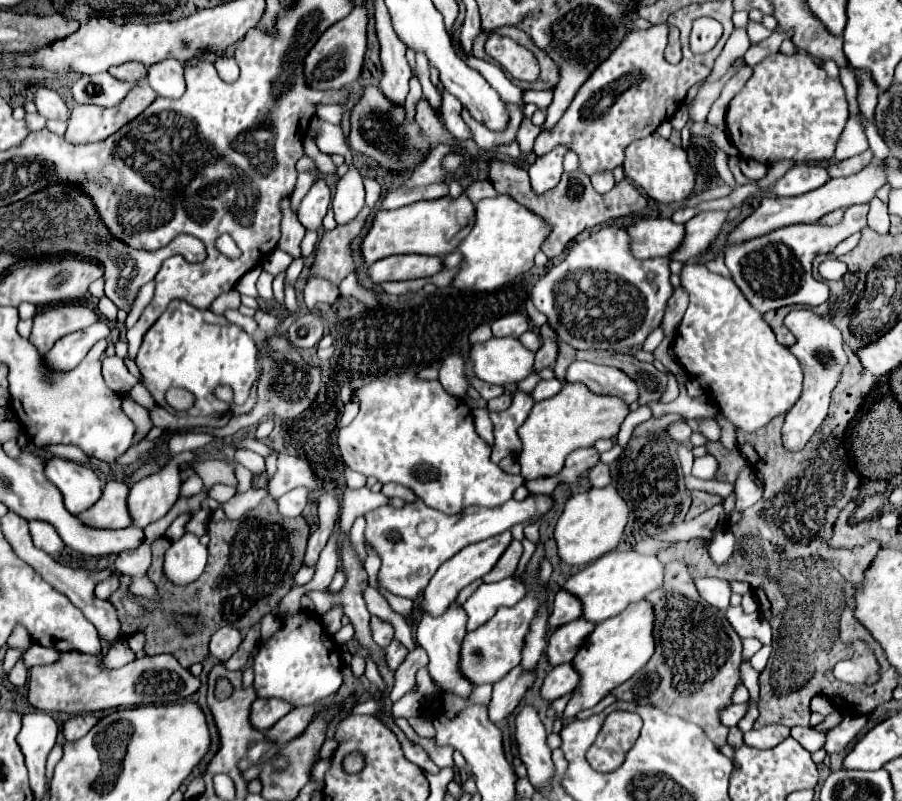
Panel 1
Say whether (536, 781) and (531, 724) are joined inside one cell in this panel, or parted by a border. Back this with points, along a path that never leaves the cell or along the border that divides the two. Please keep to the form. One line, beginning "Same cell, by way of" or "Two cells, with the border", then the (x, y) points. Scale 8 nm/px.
Same cell, by way of (535, 753)

